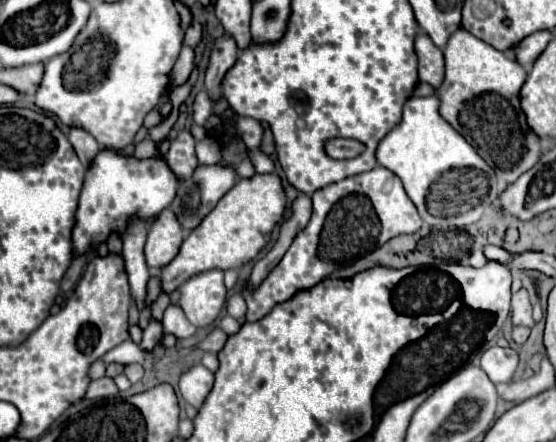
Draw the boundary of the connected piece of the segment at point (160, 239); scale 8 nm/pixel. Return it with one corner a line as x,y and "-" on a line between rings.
165,208
149,228
145,242
145,262
149,270
163,270
179,252
183,242
183,230
175,220
175,214

